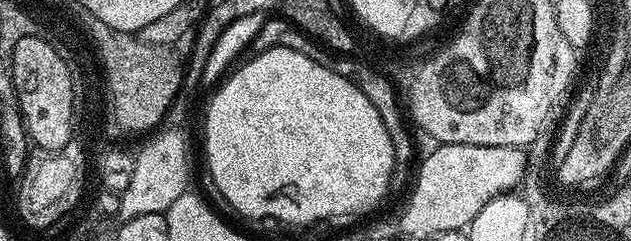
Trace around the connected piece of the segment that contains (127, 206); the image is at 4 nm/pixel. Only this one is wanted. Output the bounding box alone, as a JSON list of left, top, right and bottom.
[118,128,189,219]

